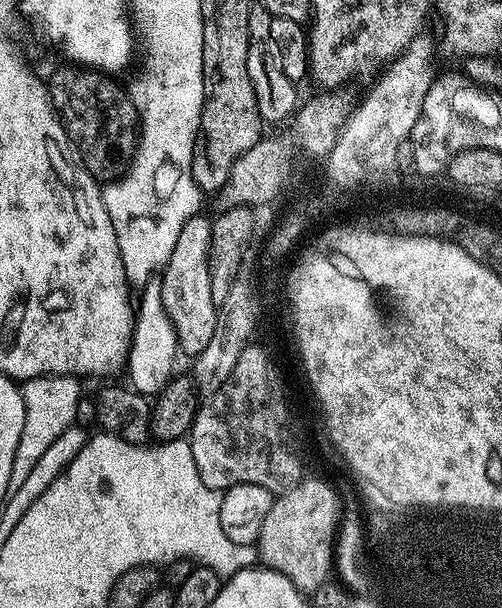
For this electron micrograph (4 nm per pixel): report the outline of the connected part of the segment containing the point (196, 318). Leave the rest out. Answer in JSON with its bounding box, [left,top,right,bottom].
[158,214,216,358]

